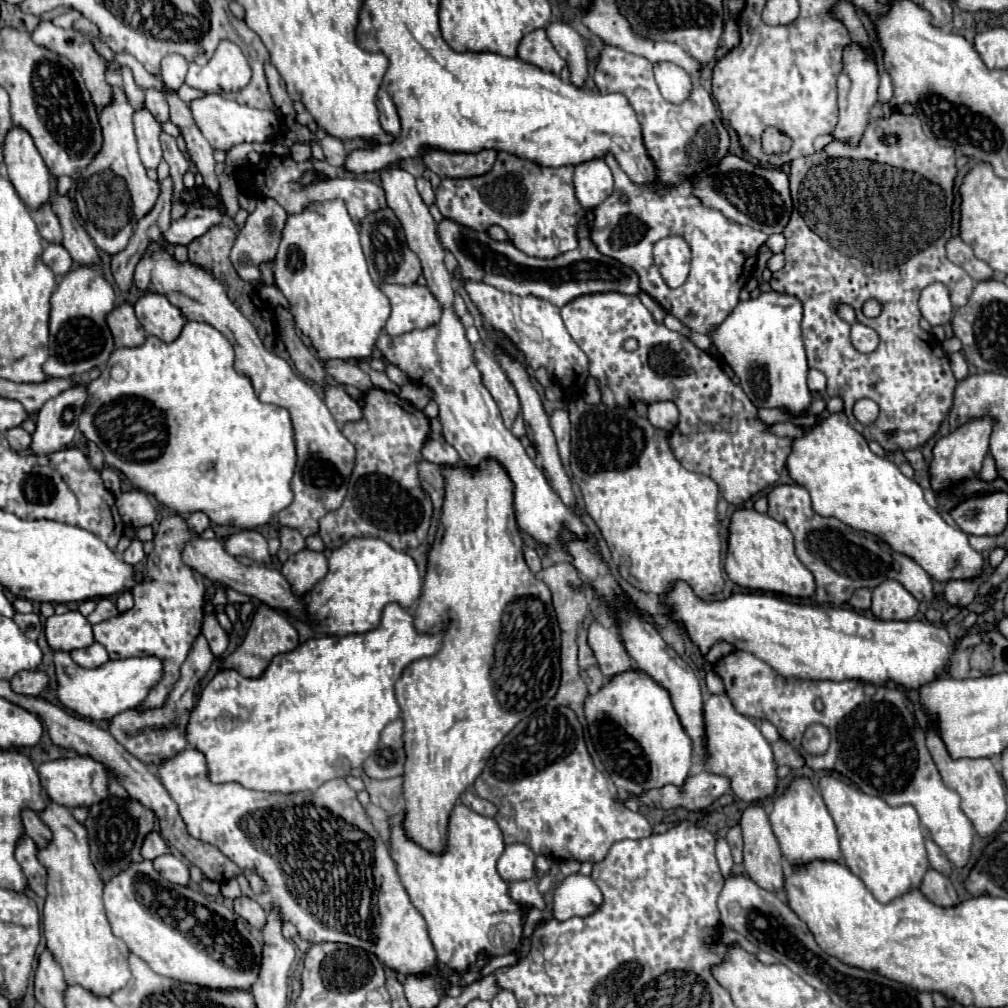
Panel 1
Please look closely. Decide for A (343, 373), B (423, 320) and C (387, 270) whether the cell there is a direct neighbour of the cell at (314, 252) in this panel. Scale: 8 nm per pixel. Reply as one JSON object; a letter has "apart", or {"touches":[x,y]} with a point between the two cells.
{"A":{"touches":[338,359]},"B":{"touches":[389,304]},"C":{"touches":[364,256]}}

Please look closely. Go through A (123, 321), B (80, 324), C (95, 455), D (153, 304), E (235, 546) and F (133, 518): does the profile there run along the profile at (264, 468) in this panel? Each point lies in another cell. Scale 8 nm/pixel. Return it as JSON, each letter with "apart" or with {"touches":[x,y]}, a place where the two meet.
{"A":{"touches":[132,346]},"B":{"touches":[107,359]},"C":{"touches":[99,450]},"D":{"touches":[164,340]},"E":{"touches":[245,528]},"F":{"touches":[142,491]}}

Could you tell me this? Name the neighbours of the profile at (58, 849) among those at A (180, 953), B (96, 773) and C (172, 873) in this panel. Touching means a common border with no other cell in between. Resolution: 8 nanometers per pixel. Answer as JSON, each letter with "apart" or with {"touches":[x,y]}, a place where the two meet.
{"A":{"touches":[109,922]},"B":{"touches":[60,804]},"C":"apart"}

